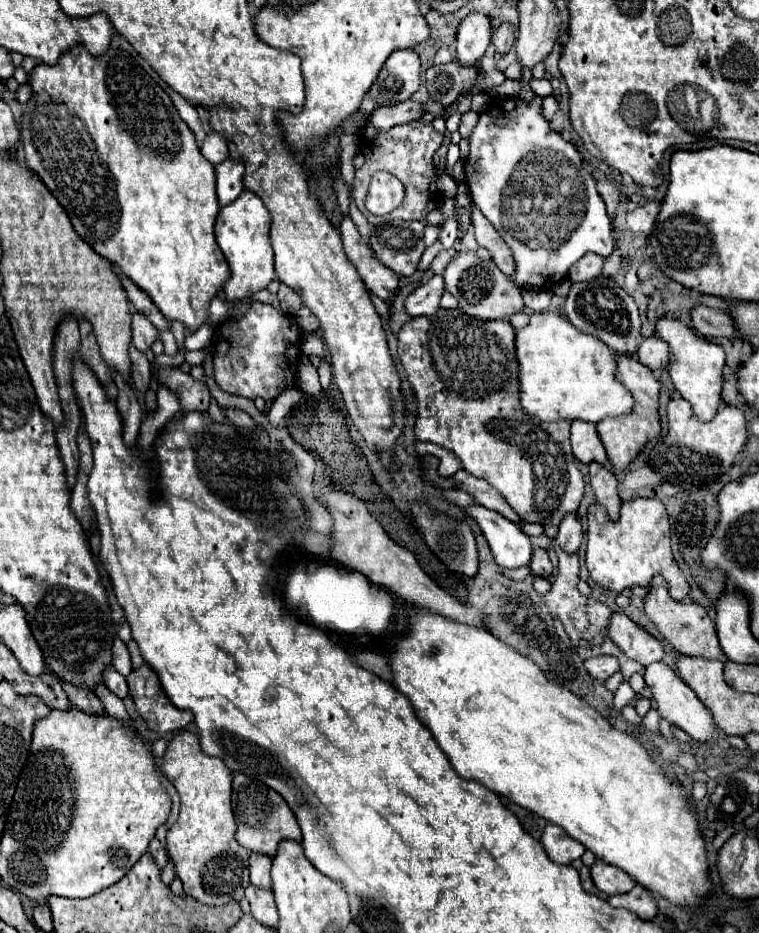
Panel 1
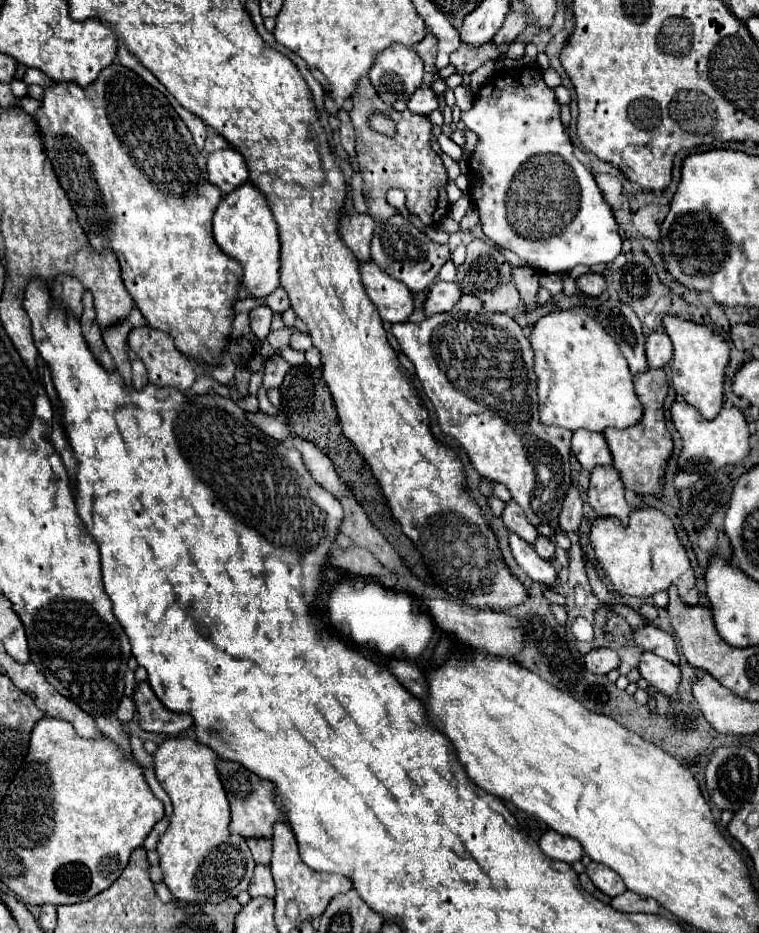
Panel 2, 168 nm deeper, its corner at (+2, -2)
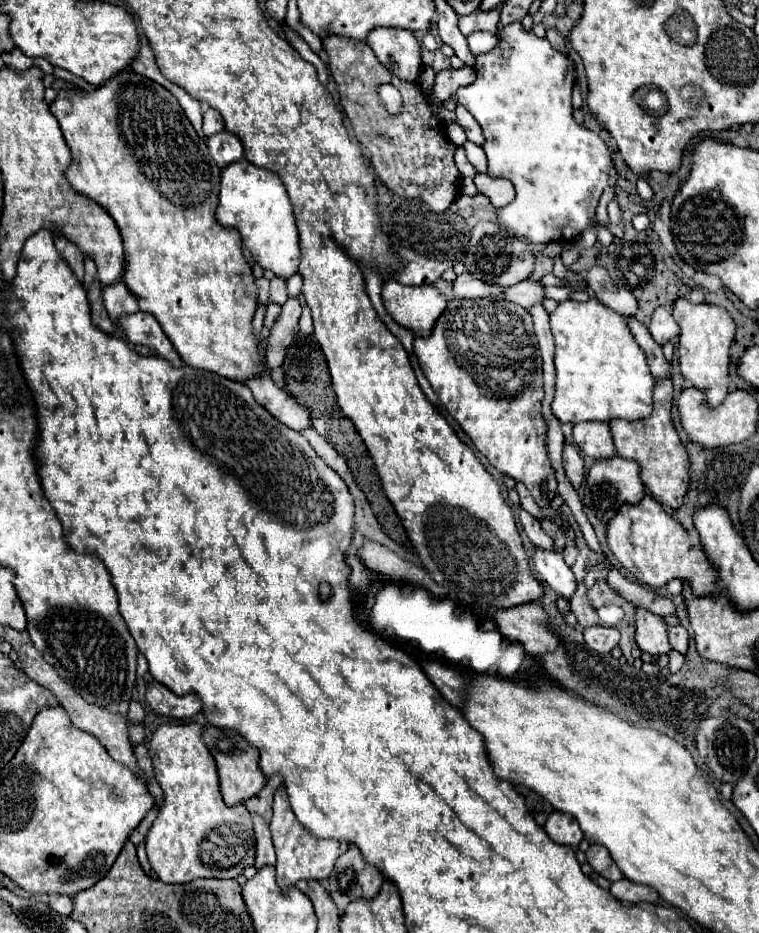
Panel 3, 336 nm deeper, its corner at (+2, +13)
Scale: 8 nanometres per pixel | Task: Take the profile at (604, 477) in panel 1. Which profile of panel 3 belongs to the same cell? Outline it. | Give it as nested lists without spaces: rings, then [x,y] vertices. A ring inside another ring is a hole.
[[[612,456],[606,460],[596,460],[594,466],[590,468],[588,478],[586,478],[584,506],[588,506],[600,522],[608,524],[608,520],[612,520],[612,516],[616,516],[616,512],[622,508],[622,504],[626,504],[626,502],[636,504],[644,494],[646,494],[646,488],[640,480],[640,466],[634,460],[626,460],[622,456]]]

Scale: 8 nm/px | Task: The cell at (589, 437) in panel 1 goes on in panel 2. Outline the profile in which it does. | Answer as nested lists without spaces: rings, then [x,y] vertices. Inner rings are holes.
[[[576,431],[572,435],[572,453],[586,471],[592,471],[596,465],[612,465],[612,455],[602,433]]]

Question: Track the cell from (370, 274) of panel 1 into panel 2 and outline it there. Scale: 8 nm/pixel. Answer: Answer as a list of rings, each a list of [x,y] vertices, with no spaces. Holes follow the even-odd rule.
[[[372,259],[360,261],[360,275],[366,293],[376,305],[382,321],[402,323],[408,319],[414,309],[414,301],[404,283],[392,279],[390,275],[384,275],[384,271],[380,271],[380,267],[376,267]]]

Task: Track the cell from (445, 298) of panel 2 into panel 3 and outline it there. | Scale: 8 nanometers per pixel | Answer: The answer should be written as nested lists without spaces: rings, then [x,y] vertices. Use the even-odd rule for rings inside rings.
[[[468,272],[460,274],[452,286],[454,286],[454,294],[458,298],[486,298],[486,296],[500,296],[504,292],[504,288],[490,286],[490,284],[474,278]]]

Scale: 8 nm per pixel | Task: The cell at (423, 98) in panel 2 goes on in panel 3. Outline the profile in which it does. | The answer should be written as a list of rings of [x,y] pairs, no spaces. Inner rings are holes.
[[[464,66],[460,70],[442,70],[440,74],[436,74],[436,82],[434,82],[434,90],[432,94],[444,102],[450,96],[454,96],[454,92],[466,84],[472,84],[472,80],[476,80],[476,70],[470,66]]]

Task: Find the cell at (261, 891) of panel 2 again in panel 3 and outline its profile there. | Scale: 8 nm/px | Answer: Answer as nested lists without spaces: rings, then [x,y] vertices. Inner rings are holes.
[[[252,816],[252,820],[256,832],[256,868],[262,868],[264,864],[276,864],[276,852],[268,822],[262,820],[262,816]]]

